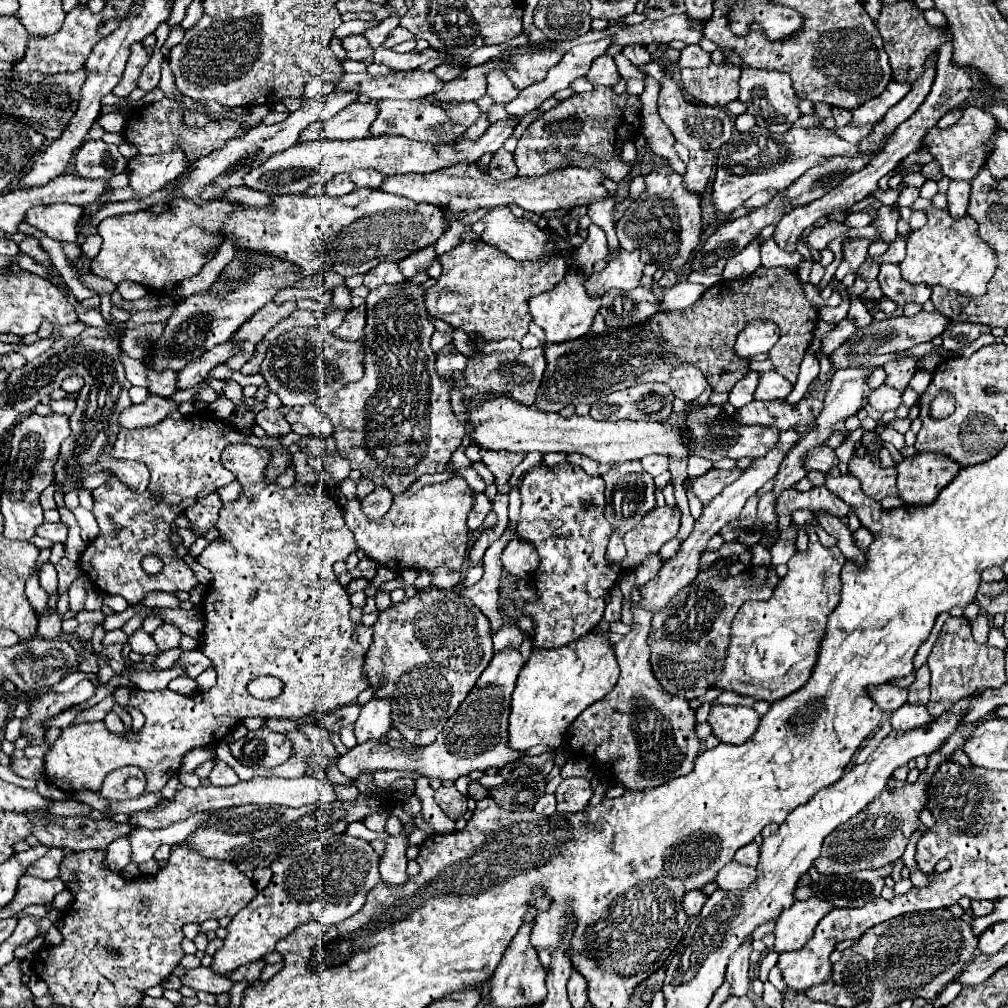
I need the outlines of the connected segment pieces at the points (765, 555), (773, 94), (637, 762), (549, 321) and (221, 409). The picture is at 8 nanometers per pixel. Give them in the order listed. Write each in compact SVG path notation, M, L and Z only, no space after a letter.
M754 544L750 552L752 552L752 564L770 566L770 550L766 550L762 544Z
M742 66L742 76L740 76L740 96L738 100L746 106L746 110L756 118L760 126L766 124L768 130L772 132L788 132L792 122L796 122L802 114L798 110L798 98L792 90L792 80L784 72L776 70L764 70L764 68L750 68Z
M632 606L634 612L634 628L628 636L624 636L618 644L614 644L616 662L620 666L620 678L612 692L604 696L604 700L598 700L590 708L586 708L576 722L572 722L572 728L568 728L568 746L582 756L592 756L598 762L608 762L608 768L612 770L614 778L622 782L628 790L644 790L660 786L672 778L686 776L692 772L694 762L700 754L702 742L696 734L696 710L690 708L690 702L678 696L670 696L660 682L656 680L650 664L650 648L646 644L648 632L650 632L650 620L652 614L646 610L638 610Z
M562 252L562 258L568 264L564 278L548 292L542 292L540 296L532 296L532 300L528 300L530 316L532 316L534 324L538 324L546 332L548 342L566 342L566 340L588 334L592 320L594 320L594 314L598 312L596 304L600 304L600 300L596 296L590 296L586 292L584 284L588 280L588 276L584 276L584 272L580 272L580 268L574 266L572 252Z
M222 396L222 398L218 398L216 402L212 402L212 404L208 404L208 408L210 408L210 414L214 414L216 418L222 418L222 420L228 420L230 418L230 414L234 412L234 404L226 398L226 396Z

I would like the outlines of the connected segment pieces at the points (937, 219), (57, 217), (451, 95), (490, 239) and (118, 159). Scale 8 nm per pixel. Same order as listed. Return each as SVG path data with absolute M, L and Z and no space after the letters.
M934 206L926 208L926 216L928 222L922 228L910 232L906 258L900 262L904 280L912 286L940 284L964 296L982 296L986 292L988 280L996 272L996 250L978 236L978 226L970 216L954 220L948 210L938 210Z
M50 204L34 206L28 210L26 220L34 228L46 232L50 238L60 242L76 242L76 224L82 218L82 208L72 204Z
M488 60L484 66L468 68L452 82L444 82L444 88L432 96L428 96L430 102L442 100L442 102L476 102L486 94L486 78L484 74L494 66L498 60Z
M490 208L480 220L486 226L482 240L512 260L536 260L544 256L544 242L552 238L532 220L516 218L510 208Z
M86 140L76 154L76 172L84 178L112 178L126 168L118 146L102 140Z

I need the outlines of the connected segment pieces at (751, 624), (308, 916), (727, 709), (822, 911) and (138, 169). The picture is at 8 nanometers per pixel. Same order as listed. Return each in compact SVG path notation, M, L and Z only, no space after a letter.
M808 526L806 532L808 550L796 552L790 558L790 572L778 582L772 598L766 602L752 600L740 606L732 622L724 672L716 680L718 688L774 702L800 690L810 680L818 660L818 648L826 634L828 616L840 600L840 570L846 558L836 546L824 548L814 526Z
M346 834L336 836L336 842L324 842L324 838L318 838L318 840L306 842L304 846L294 848L288 856L282 856L270 866L274 872L270 884L262 892L258 892L256 898L232 918L232 922L226 928L228 936L224 940L224 946L214 954L212 968L218 974L226 976L238 966L262 960L266 954L274 952L276 942L286 938L296 926L304 922L316 920L322 924L336 924L340 920L346 920L348 916L354 916L366 904L366 894L380 882L378 862L380 862L380 856L370 848L368 841L352 838Z
M712 704L708 722L722 742L742 744L746 742L758 728L760 714L750 706L728 706L728 704Z
M810 898L806 902L794 902L790 908L782 910L776 922L776 952L800 950L814 934L816 924L832 910L834 906L820 898Z
M180 148L172 152L146 156L146 158L132 158L130 166L130 186L136 192L136 198L150 196L152 192L160 190L164 184L172 182L186 170L186 156Z

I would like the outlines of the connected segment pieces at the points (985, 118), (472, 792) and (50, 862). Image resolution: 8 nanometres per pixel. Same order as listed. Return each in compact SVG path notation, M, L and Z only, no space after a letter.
M966 106L962 118L954 126L944 128L944 130L938 126L928 128L922 144L932 154L932 158L936 162L940 162L944 176L948 176L952 180L972 180L976 176L976 172L982 168L982 164L986 162L984 142L994 134L996 126L998 126L996 120L988 112L984 112L976 106Z
M470 782L468 796L474 798L474 800L484 800L484 798L490 798L490 790L484 788L480 782Z
M50 848L40 860L36 860L28 870L26 874L32 874L36 878L42 878L42 880L52 880L58 876L58 868L60 868L60 860L64 858L64 850L62 848Z

